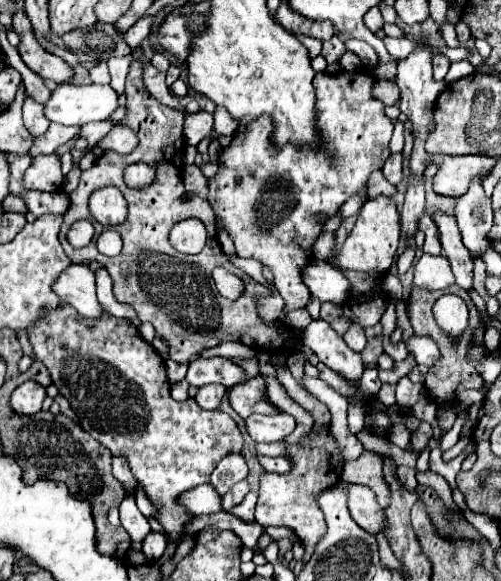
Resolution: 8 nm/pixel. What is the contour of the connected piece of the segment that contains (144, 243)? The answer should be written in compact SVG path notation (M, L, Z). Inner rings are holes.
M144 39L140 43L140 49L142 49L142 57L132 59L130 71L126 77L126 117L122 119L122 123L126 123L130 129L134 129L140 143L130 155L118 155L114 151L106 151L88 171L82 171L78 187L70 193L72 205L70 205L68 213L64 215L64 223L60 227L58 239L60 239L66 255L74 263L80 263L82 259L100 261L108 269L108 273L114 281L116 301L130 305L136 311L136 315L140 317L140 321L150 321L156 329L156 337L160 337L170 347L170 359L174 359L178 363L188 363L194 353L214 347L222 341L238 341L248 347L268 349L268 353L270 351L276 351L276 353L290 351L298 343L294 333L286 325L280 325L278 321L262 323L256 313L252 295L268 296L270 287L264 283L256 283L244 271L236 269L222 255L220 243L216 239L214 211L212 211L210 203L206 199L190 201L186 195L186 189L180 179L180 173L184 169L182 167L184 115L178 109L162 105L146 91L146 87L142 83L142 69L146 63L152 61L154 47L152 47L150 39ZM138 161L148 163L148 165L156 167L156 171L158 171L156 181L146 189L130 189L130 187L126 187L124 177L122 177L124 169ZM108 185L118 187L124 193L124 197L128 199L128 217L124 223L114 225L114 227L104 227L88 211L90 193L94 193L96 189L108 187ZM190 217L200 219L208 231L208 241L206 241L204 251L198 255L192 255L192 257L174 251L174 247L168 241L170 229L178 221L184 221ZM78 219L90 221L96 229L92 243L82 249L74 249L70 243L66 243L66 231ZM104 229L116 229L122 235L124 247L118 257L106 257L106 255L98 253L96 239ZM158 257L164 257L164 259L158 259ZM218 265L236 273L244 281L246 293L238 301L228 301L218 293L214 279L212 279L212 269Z

